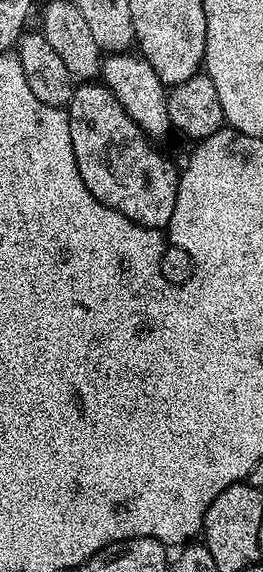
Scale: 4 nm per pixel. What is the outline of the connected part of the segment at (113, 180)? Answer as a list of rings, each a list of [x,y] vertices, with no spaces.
[[[84,81],[73,90],[72,100],[66,108],[68,112],[68,143],[74,145],[74,157],[78,165],[78,173],[82,175],[82,181],[86,181],[86,189],[102,205],[122,213],[130,221],[137,223],[140,228],[154,227],[157,229],[167,228],[174,212],[175,195],[178,193],[181,172],[175,167],[162,152],[157,144],[149,139],[148,134],[118,105],[118,97],[110,93],[100,81]]]

